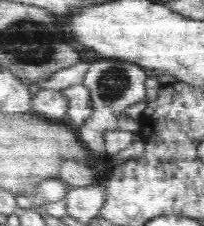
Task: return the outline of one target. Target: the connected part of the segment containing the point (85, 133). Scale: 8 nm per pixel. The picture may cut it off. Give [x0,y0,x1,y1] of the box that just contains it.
[79,58,146,159]

